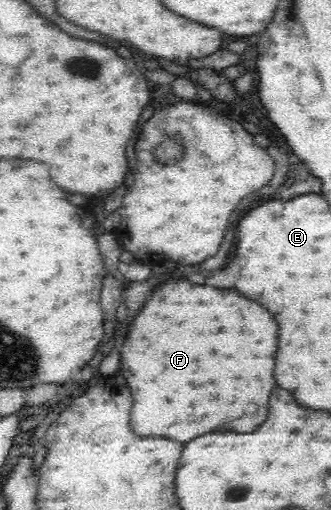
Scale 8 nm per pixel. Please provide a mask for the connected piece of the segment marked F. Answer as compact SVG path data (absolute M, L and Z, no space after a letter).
M169 282L167 286L161 286L155 296L145 304L145 308L141 310L141 314L135 318L133 326L131 326L131 334L127 338L127 342L123 344L123 352L121 352L121 372L127 378L127 384L133 390L133 410L131 410L131 428L135 434L139 436L151 436L151 434L159 434L159 436L167 436L179 442L189 442L201 434L207 432L253 432L255 428L259 428L259 424L263 424L263 420L267 420L267 412L269 412L269 396L275 388L275 352L277 352L279 340L277 340L277 324L271 318L271 314L257 302L243 298L237 290L217 290L217 288L209 288L209 286L191 286L187 282L179 282L173 284Z

